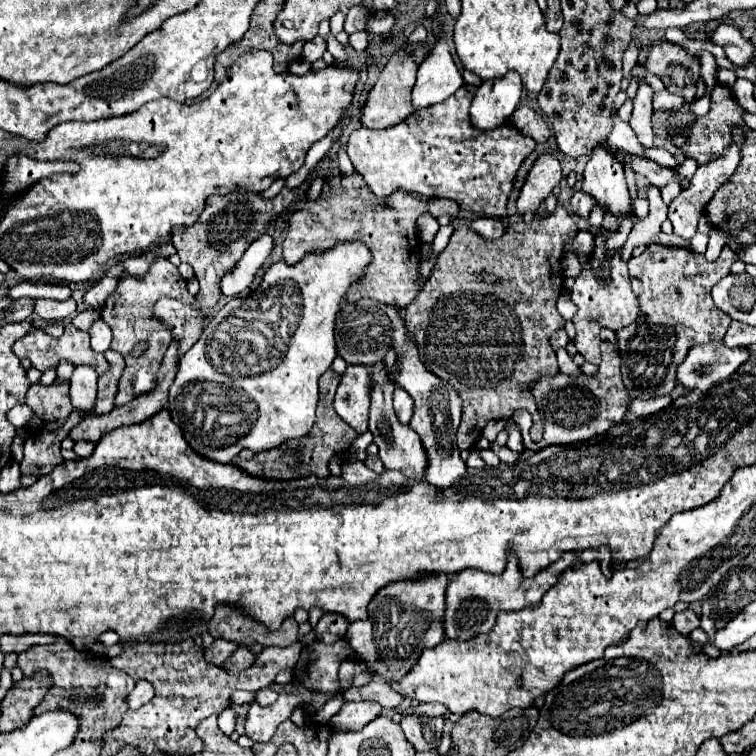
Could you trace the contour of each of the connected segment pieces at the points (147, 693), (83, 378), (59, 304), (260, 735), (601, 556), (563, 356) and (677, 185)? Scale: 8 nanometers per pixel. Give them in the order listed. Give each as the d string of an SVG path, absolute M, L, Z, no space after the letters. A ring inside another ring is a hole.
M146 680L136 683L133 691L128 695L126 701L130 709L138 709L147 704L155 695L154 687Z
M86 365L76 367L72 373L72 379L70 379L72 405L82 409L86 415L88 415L90 407L94 407L94 403L96 403L96 381L98 381L98 373Z
M70 297L66 301L52 301L52 299L36 299L34 313L46 321L64 321L76 315L76 301Z
M285 693L279 694L278 699L269 706L263 707L258 703L252 703L246 715L246 735L256 743L266 743L274 735L278 725L290 719L296 706L303 708L304 701L301 697Z
M602 545L602 547L598 547L598 549L582 551L582 553L580 553L580 561L582 561L582 563L598 561L604 577L610 577L610 575L612 575L612 569L610 569L610 549L608 549L606 545Z
M556 349L554 353L556 353L556 357L558 357L558 365L560 365L560 371L562 371L562 373L580 375L580 369L578 369L578 365L572 361L572 357L566 353L566 349Z
M674 177L670 183L664 185L664 189L660 189L660 193L662 193L662 201L664 201L666 205L668 205L670 201L674 201L676 195L683 190L681 181L682 179L680 179L680 177Z

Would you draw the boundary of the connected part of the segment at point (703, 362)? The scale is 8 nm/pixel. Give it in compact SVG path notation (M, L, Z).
M722 341L716 343L706 343L706 345L696 345L692 347L692 351L688 353L688 357L684 359L684 363L678 367L678 383L682 387L686 387L688 391L710 391L714 385L726 381L732 373L736 373L736 369L748 359L748 351L732 351L730 347L724 347Z

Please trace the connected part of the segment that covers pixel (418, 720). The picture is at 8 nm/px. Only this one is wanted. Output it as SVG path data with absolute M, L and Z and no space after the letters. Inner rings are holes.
M404 717L400 721L406 739L414 745L416 753L432 751L440 745L444 733L444 719L428 719L428 717Z

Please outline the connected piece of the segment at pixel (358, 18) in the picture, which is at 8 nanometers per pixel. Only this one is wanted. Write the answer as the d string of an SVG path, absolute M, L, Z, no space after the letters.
M361 5L350 7L346 23L344 23L344 31L350 35L354 31L364 31L364 23L367 23L369 11Z

